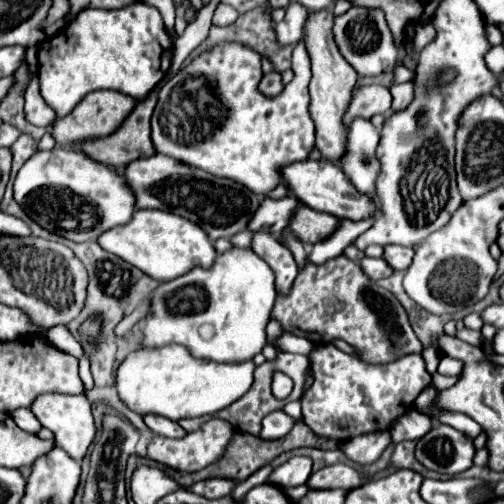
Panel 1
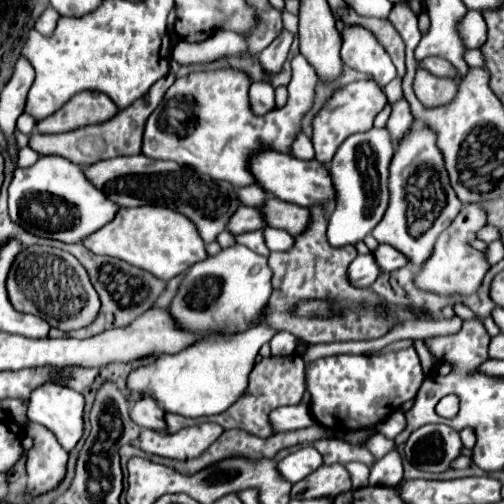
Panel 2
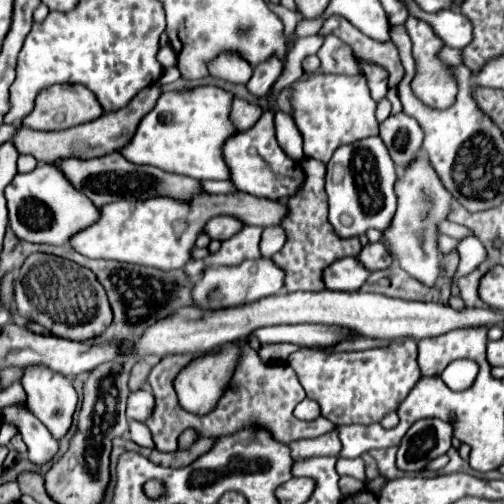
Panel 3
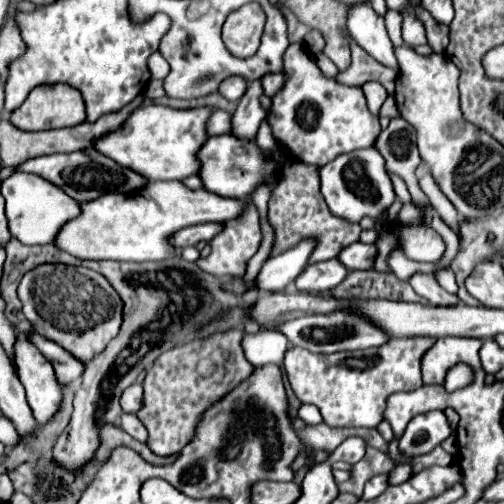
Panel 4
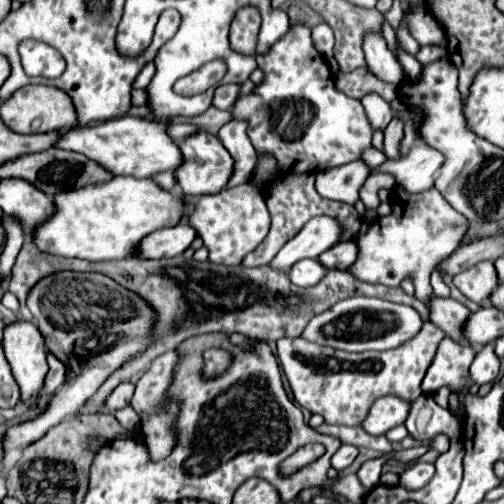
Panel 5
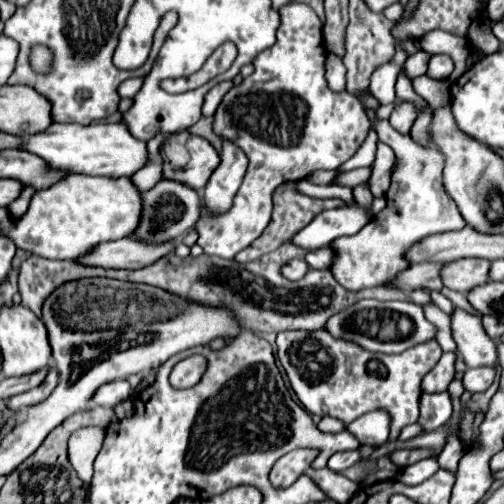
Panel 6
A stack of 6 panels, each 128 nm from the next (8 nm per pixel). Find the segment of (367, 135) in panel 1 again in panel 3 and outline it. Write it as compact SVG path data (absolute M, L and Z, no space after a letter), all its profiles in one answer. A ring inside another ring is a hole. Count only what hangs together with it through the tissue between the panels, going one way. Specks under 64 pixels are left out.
M380 136L340 146L326 166L326 194L330 208L330 224L342 238L360 236L368 228L388 230L396 212L396 166L384 148Z

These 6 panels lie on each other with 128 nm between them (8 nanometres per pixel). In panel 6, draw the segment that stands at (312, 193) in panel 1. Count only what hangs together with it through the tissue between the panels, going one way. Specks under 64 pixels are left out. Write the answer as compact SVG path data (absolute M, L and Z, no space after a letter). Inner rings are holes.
M174 132L168 136L168 140L176 140L176 142L184 144L190 150L192 158L184 168L174 168L168 160L164 160L164 166L162 166L164 178L186 182L194 190L202 190L206 186L210 174L214 172L214 168L220 162L218 152L212 148L212 144L208 140L194 136L190 132Z

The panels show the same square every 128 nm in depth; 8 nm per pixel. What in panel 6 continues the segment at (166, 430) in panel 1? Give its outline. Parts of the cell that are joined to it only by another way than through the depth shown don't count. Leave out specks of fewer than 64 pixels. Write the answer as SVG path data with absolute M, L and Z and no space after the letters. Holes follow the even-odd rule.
M114 380L114 382L108 382L104 386L100 386L94 396L92 396L92 402L98 404L98 406L110 406L114 408L116 404L128 400L132 394L132 388L126 380Z

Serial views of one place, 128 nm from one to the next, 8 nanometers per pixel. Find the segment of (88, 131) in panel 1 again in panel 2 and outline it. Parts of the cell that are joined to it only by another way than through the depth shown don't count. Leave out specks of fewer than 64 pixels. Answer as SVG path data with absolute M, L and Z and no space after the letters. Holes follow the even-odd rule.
M78 92L72 96L72 100L68 100L68 104L64 104L64 108L58 108L52 116L38 120L36 130L42 134L70 132L82 126L106 122L116 112L118 108L108 96L100 92Z

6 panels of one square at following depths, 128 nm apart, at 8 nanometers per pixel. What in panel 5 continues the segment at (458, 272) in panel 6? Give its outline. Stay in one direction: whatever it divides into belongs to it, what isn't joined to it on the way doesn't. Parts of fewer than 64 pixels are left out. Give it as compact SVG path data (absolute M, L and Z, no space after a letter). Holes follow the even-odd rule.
M484 260L452 278L454 286L472 302L484 304L488 296L498 288L498 276L492 260Z

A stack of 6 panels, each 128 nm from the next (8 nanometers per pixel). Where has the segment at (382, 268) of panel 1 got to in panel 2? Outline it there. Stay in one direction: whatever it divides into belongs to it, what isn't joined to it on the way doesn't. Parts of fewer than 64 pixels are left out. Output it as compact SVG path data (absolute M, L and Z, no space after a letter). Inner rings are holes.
M372 254L356 256L356 260L352 260L348 268L348 280L352 280L352 286L358 288L370 288L378 276L380 276L380 268L374 262Z

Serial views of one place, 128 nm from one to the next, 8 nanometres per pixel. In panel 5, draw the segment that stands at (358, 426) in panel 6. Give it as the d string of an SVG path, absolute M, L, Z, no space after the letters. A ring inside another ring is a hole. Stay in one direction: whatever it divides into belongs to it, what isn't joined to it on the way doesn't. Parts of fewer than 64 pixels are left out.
M384 396L384 398L378 398L372 404L366 420L360 426L370 436L382 436L390 428L404 424L408 410L410 410L408 402L404 402L404 400L396 398L396 396Z

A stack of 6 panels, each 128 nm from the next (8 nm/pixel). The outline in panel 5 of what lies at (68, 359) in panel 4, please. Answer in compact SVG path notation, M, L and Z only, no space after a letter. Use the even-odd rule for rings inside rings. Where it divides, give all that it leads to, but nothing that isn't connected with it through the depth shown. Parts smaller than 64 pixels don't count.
M48 352L48 366L50 366L50 370L46 374L46 380L48 378L54 380L54 386L46 386L46 394L52 394L52 392L56 392L62 386L64 374L66 374L66 366L56 356L50 356L50 352Z

